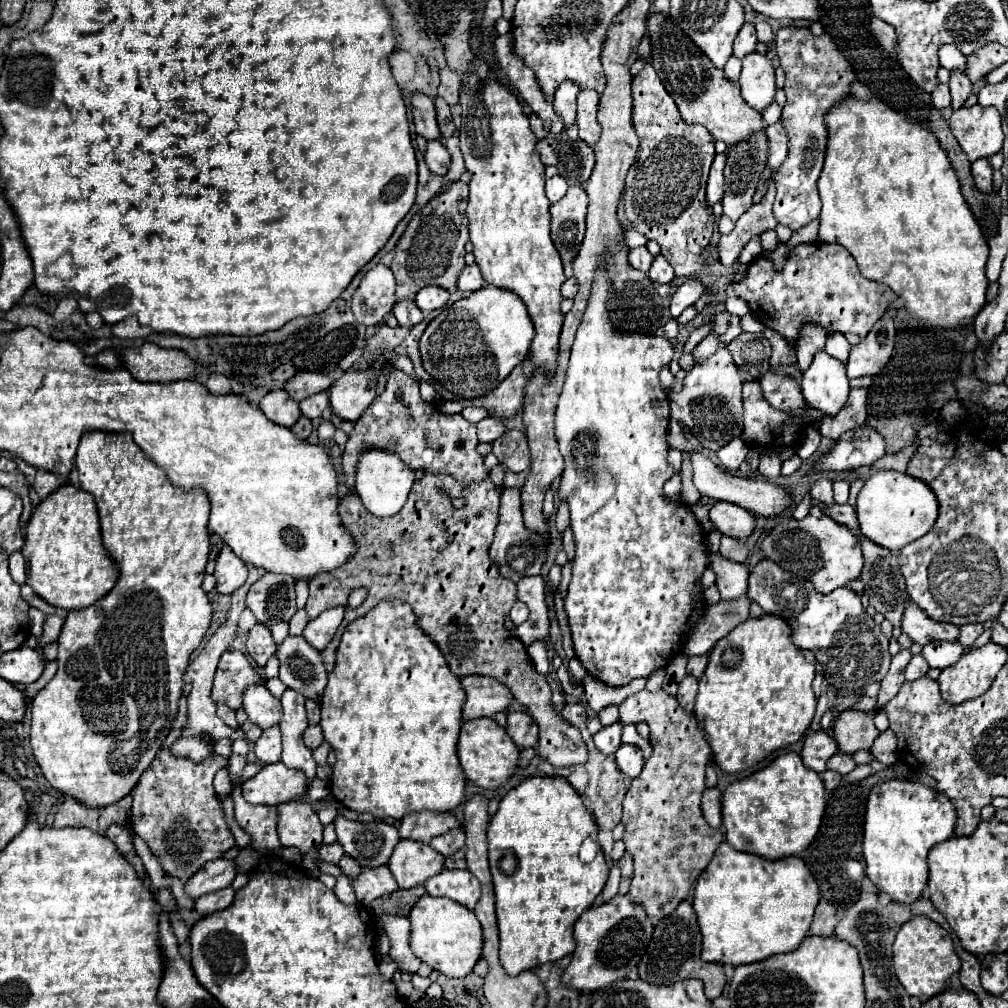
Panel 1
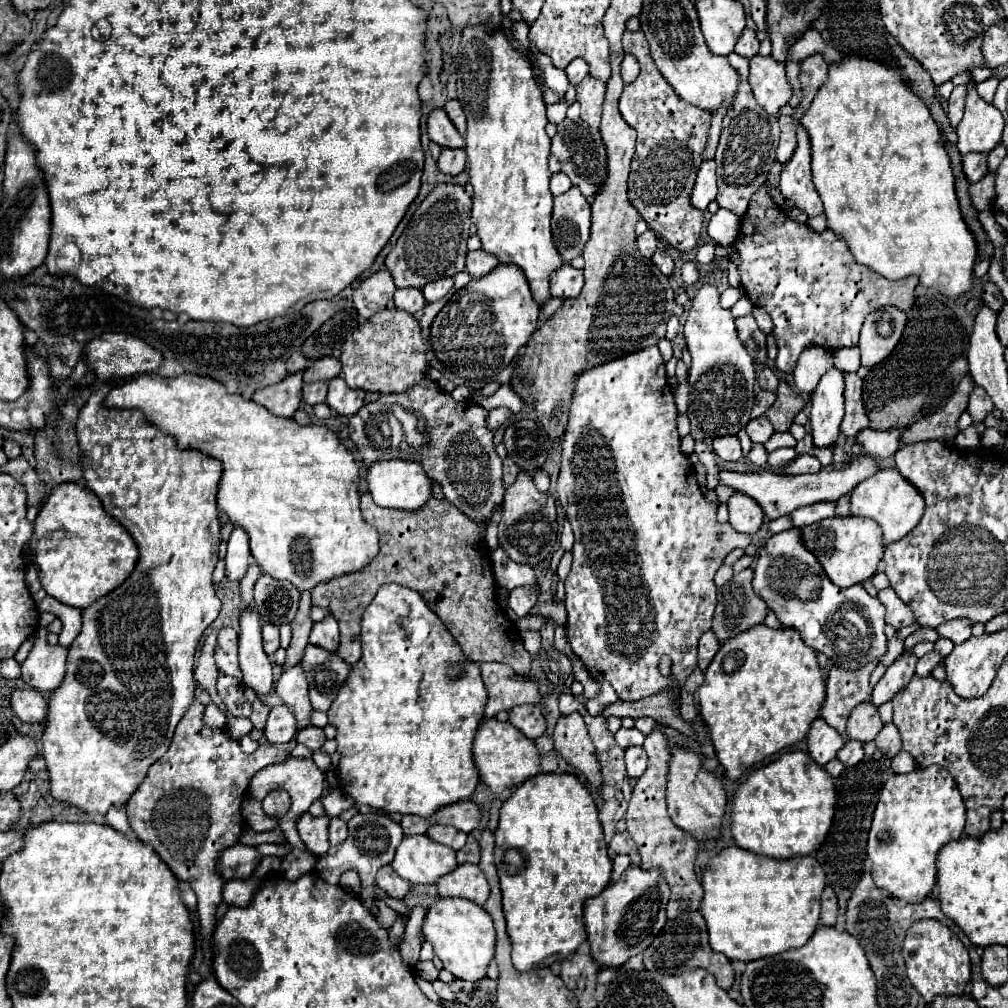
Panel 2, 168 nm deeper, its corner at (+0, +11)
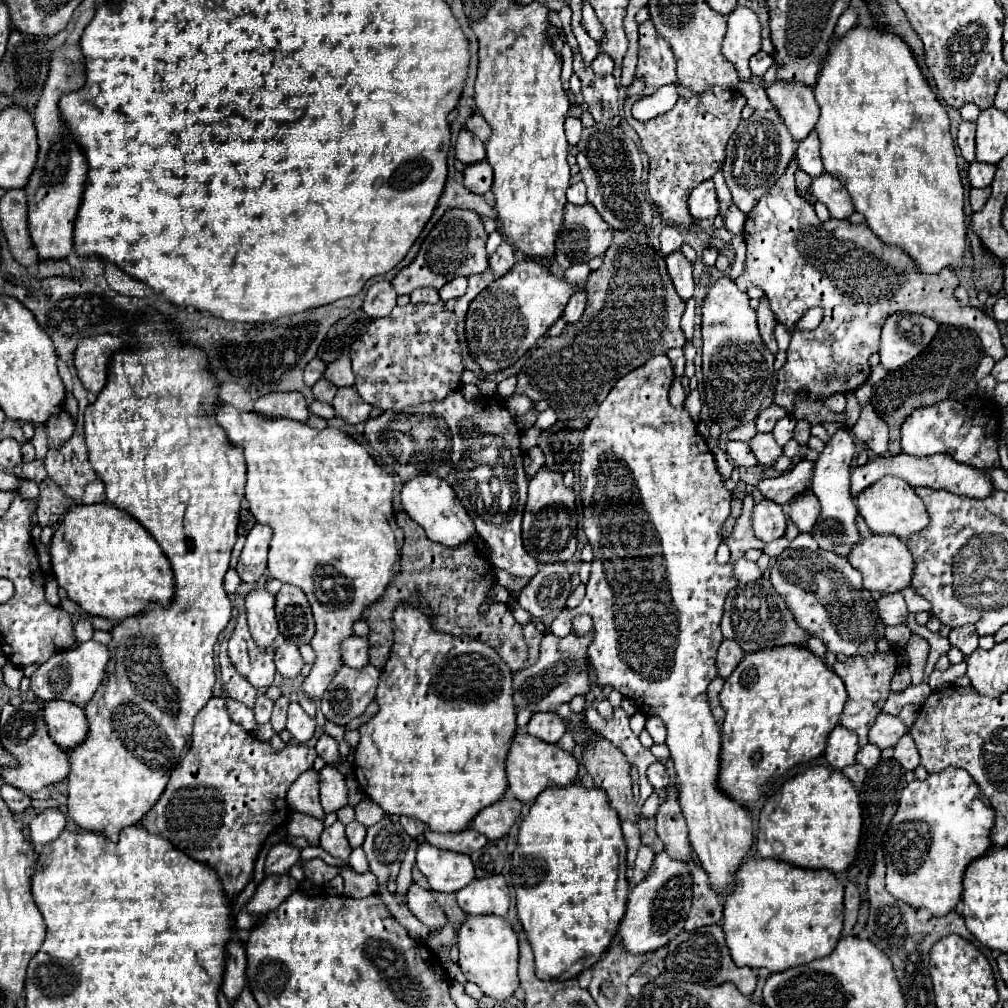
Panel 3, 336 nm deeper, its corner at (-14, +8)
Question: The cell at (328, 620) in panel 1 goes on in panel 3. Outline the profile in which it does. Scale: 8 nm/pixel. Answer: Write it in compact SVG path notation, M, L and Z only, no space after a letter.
M348 636L342 644L340 644L340 652L342 652L342 660L344 664L350 664L352 668L362 668L368 664L368 648L366 648L366 638L362 636Z

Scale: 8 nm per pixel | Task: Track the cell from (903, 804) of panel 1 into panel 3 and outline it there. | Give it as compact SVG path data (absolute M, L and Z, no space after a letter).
M950 766L940 774L930 774L926 780L912 780L902 790L898 810L886 832L886 890L912 908L928 908L934 916L946 916L946 912L956 908L962 896L966 866L992 848L988 838L992 824L994 810L966 770Z

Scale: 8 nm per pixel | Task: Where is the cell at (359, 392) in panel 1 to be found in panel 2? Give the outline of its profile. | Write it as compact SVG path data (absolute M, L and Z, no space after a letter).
M336 377L328 383L328 399L326 403L338 413L338 415L354 415L364 405L364 391L354 391L346 385L344 377Z

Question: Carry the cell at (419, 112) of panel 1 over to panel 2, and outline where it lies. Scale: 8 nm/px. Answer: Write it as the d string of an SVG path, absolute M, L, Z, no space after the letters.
M436 109L428 117L428 135L434 143L446 149L460 149L464 147L464 137L456 131L452 121L442 109Z

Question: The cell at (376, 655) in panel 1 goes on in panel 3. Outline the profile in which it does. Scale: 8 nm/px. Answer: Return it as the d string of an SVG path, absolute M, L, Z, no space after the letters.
M400 602L394 608L392 614L392 624L394 624L394 642L390 648L390 658L382 668L380 674L380 682L378 682L378 690L374 696L374 702L378 704L378 712L374 714L374 718L368 718L360 728L360 742L356 746L356 760L354 760L354 774L362 786L362 790L384 810L390 814L398 814L398 816L410 816L410 818L418 818L424 824L430 826L432 832L458 832L462 828L468 828L468 822L476 816L476 812L480 812L482 808L490 806L492 802L498 802L504 796L506 790L506 752L508 752L508 744L516 732L516 710L514 710L514 702L512 702L512 672L510 668L502 662L502 658L494 652L494 648L490 648L484 642L478 642L470 636L452 636L440 630L434 630L432 626L432 618L422 612L418 606L408 604L408 602Z

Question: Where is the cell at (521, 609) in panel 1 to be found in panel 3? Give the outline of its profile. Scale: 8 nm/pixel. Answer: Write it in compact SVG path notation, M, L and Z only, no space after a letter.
M542 564L538 574L522 588L518 604L534 618L544 618L546 614L564 608L570 592L572 580L568 568L560 564Z

